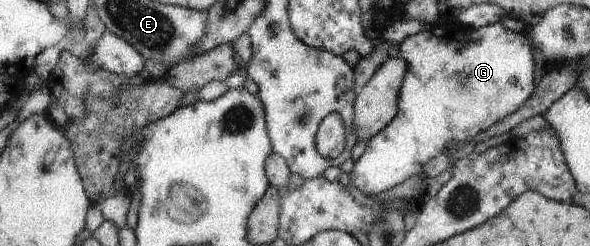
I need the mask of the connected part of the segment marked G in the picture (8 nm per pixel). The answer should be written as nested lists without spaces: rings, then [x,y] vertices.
[[[501,23],[475,29],[473,34],[468,33],[466,39],[461,41],[442,28],[419,32],[406,38],[396,53],[401,60],[407,62],[408,68],[399,90],[397,114],[390,124],[368,140],[363,154],[356,160],[349,174],[350,186],[376,198],[379,193],[413,176],[425,177],[425,173],[421,172],[423,164],[446,153],[448,143],[473,140],[505,116],[515,114],[533,91],[531,45],[526,31],[515,33],[505,29]]]

